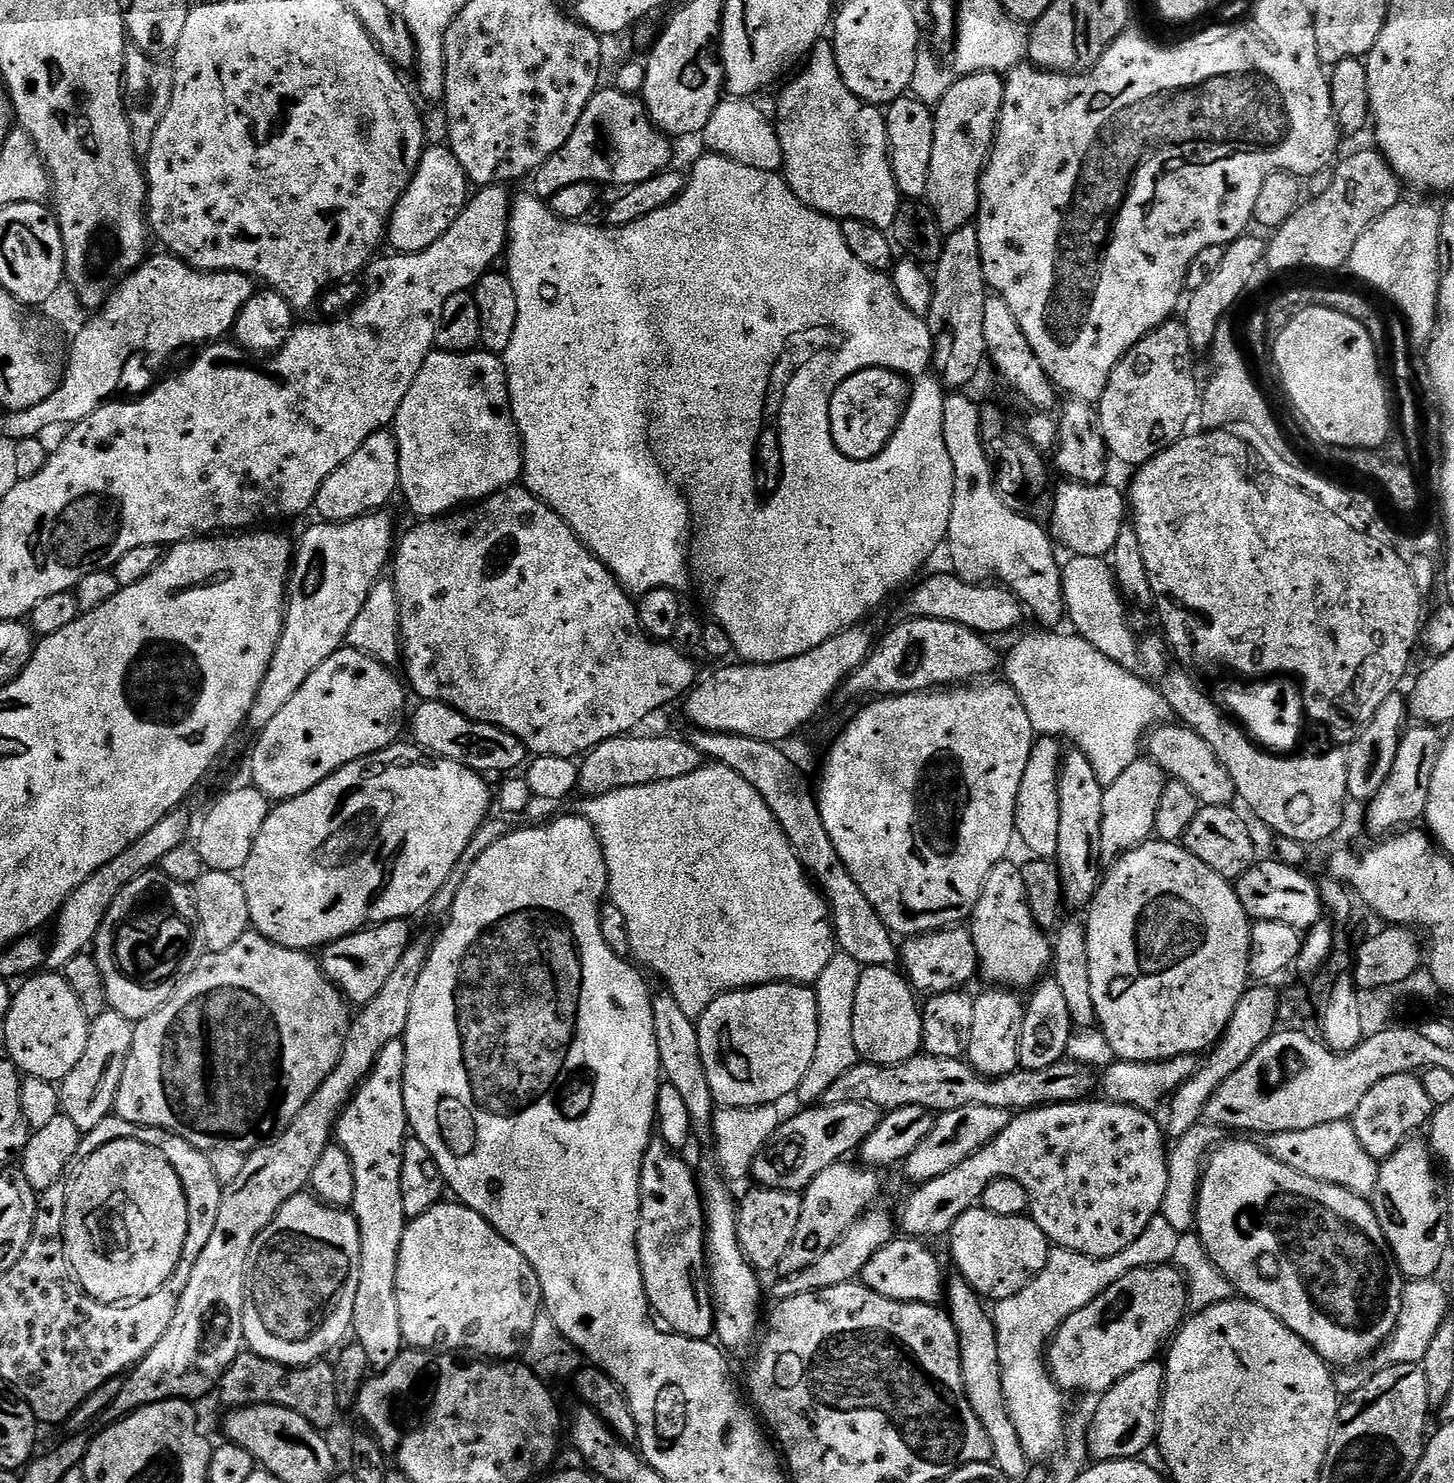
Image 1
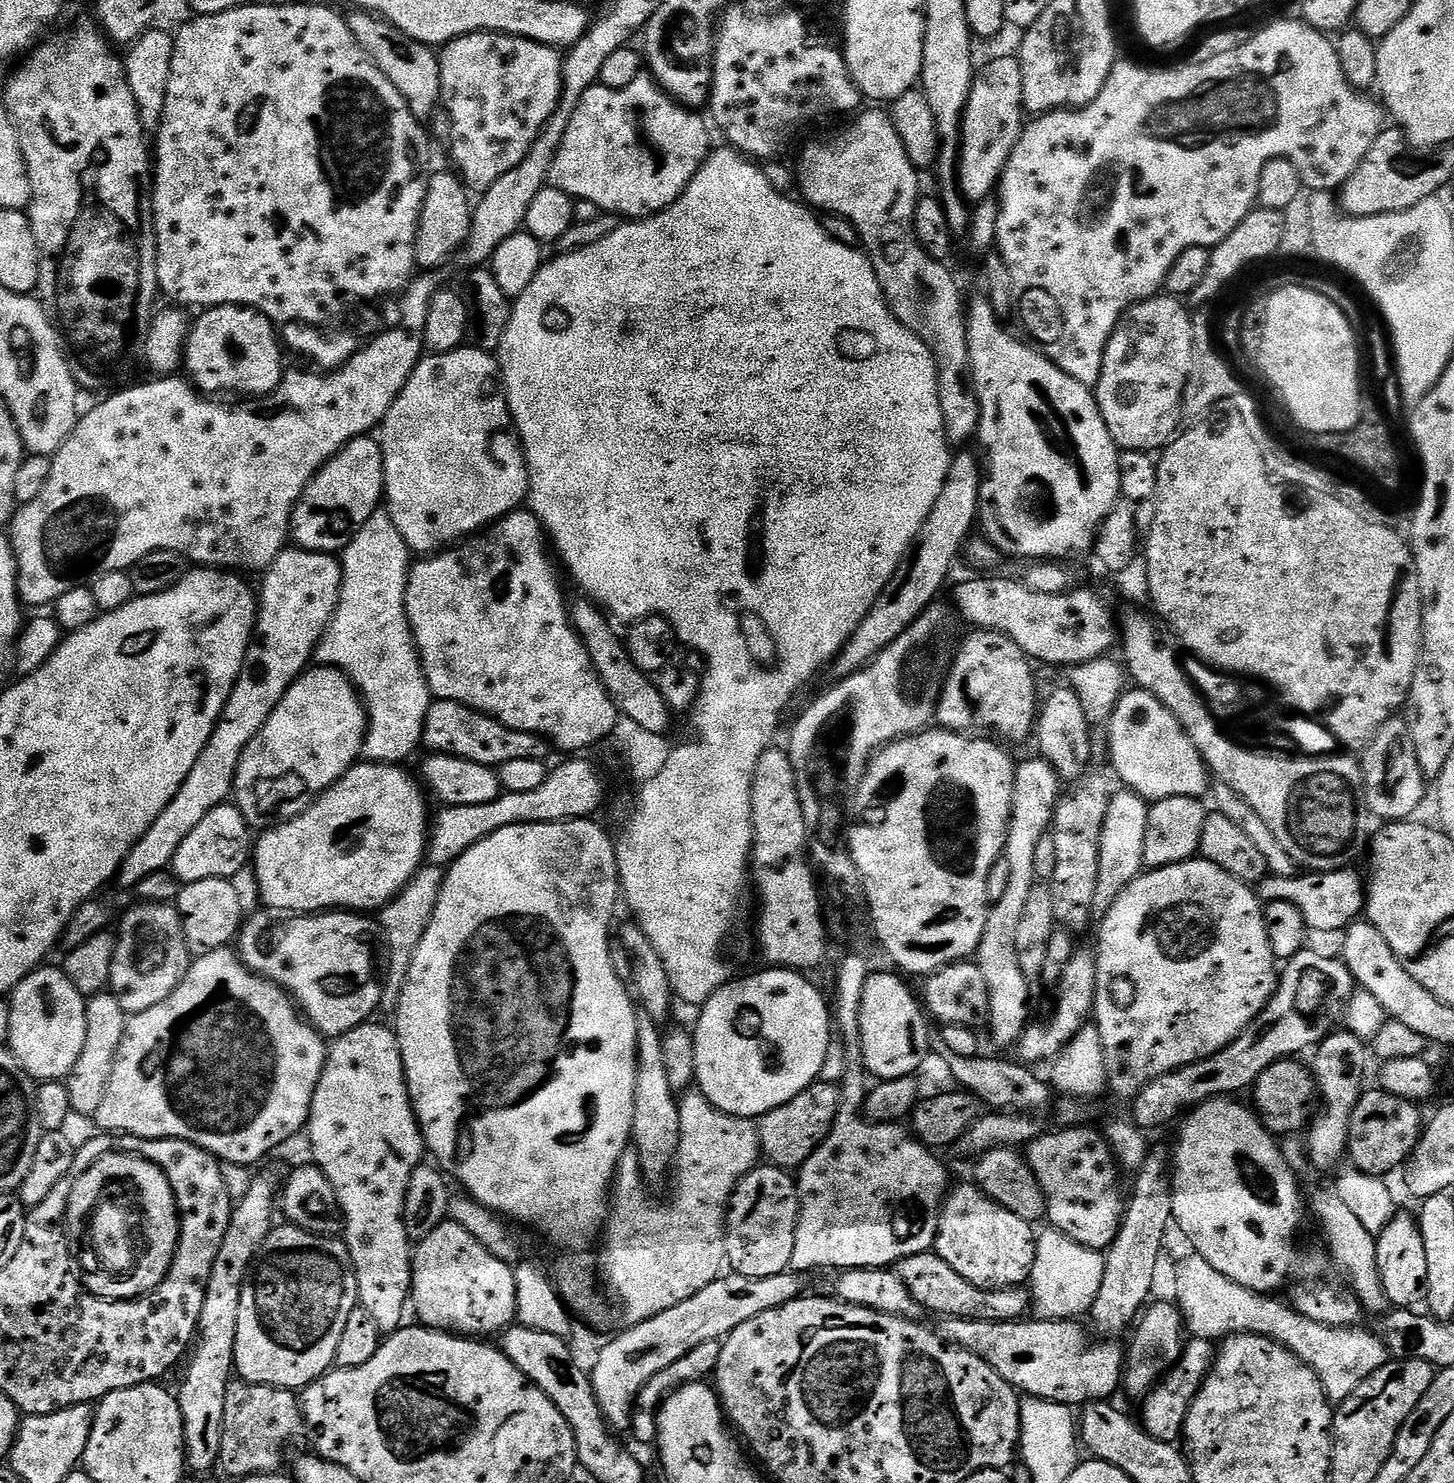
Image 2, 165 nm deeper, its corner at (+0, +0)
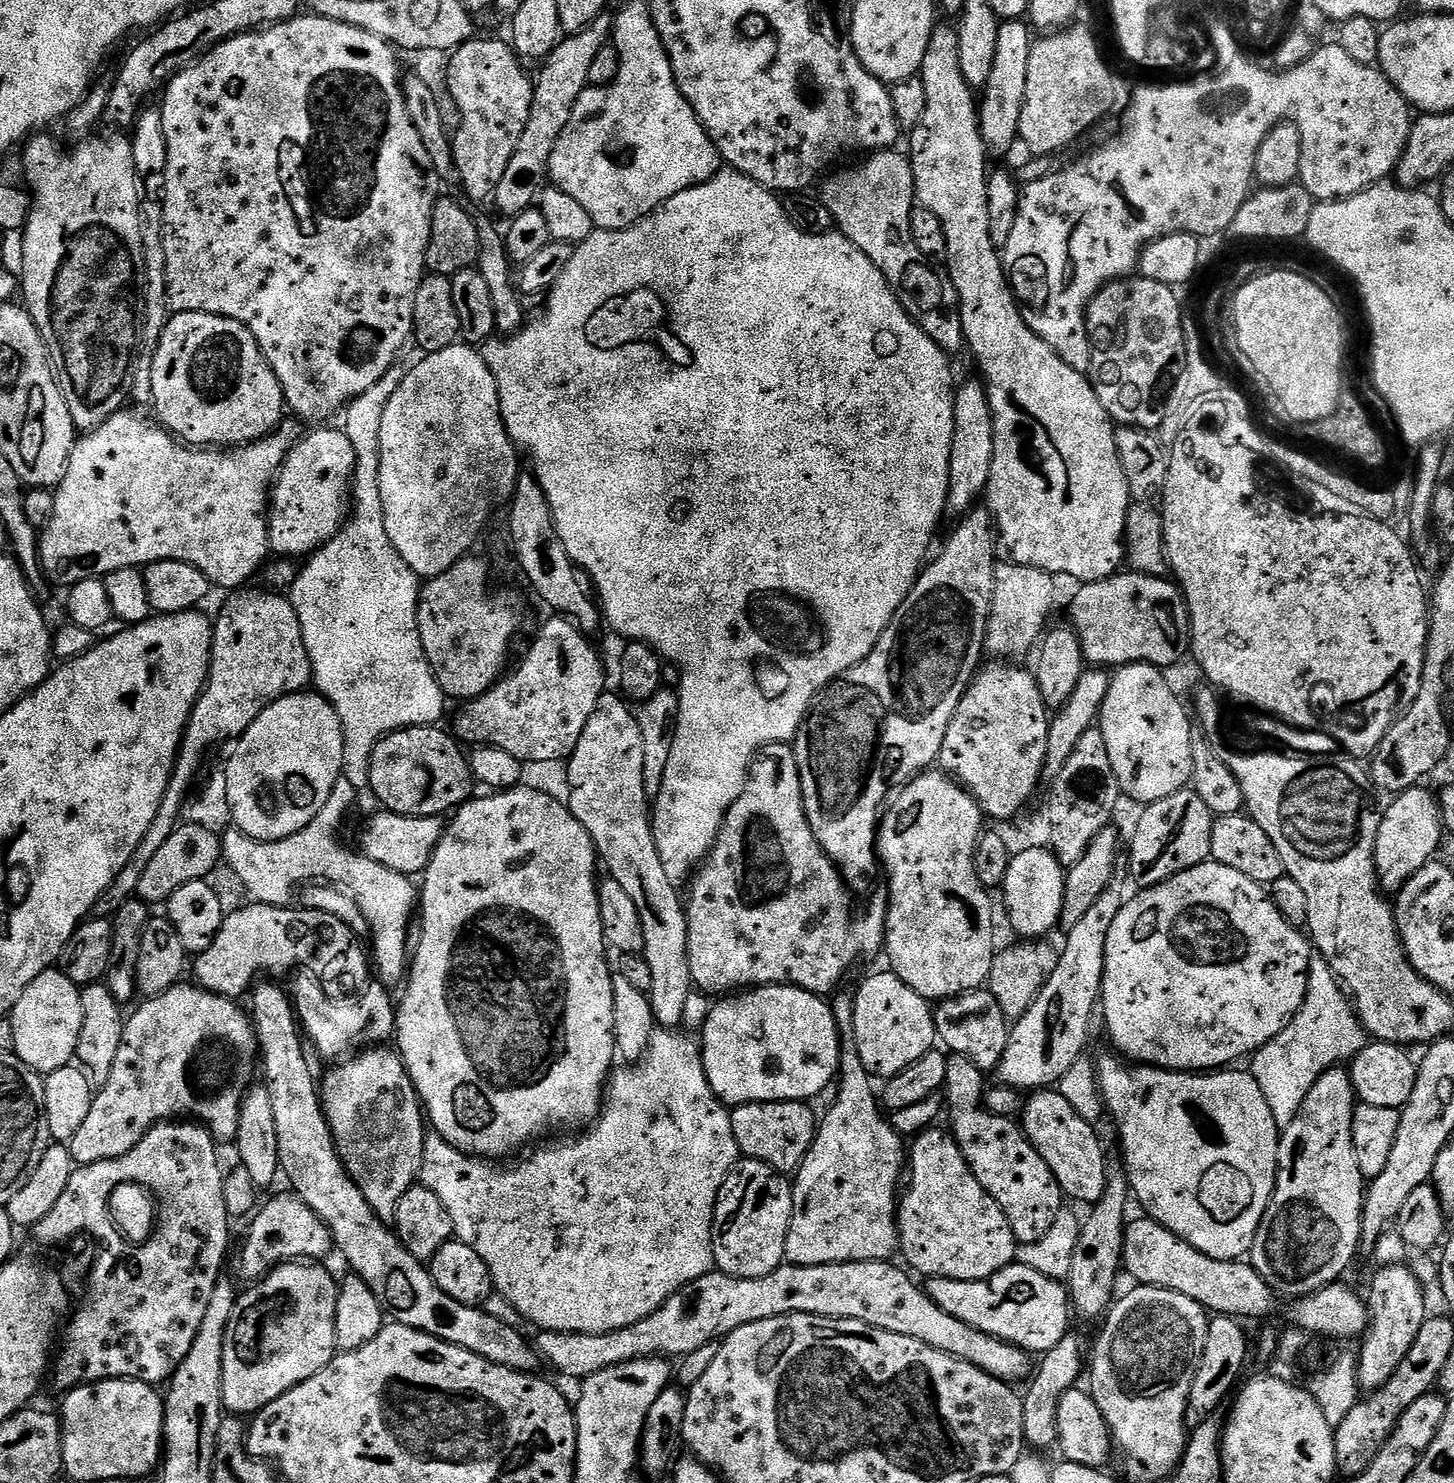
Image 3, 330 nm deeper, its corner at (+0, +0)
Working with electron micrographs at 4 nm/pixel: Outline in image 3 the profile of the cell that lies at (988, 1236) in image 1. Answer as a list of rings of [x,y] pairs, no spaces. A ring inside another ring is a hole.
[[[933,1126],[927,1132],[921,1132],[910,1144],[910,1171],[906,1176],[906,1187],[898,1200],[899,1251],[902,1256],[904,1252],[908,1259],[907,1267],[913,1273],[921,1272],[924,1278],[988,1280],[1016,1260],[1018,1242],[1014,1238],[1014,1230],[1010,1230],[1010,1222],[1006,1222],[1006,1214],[1002,1214],[1002,1206],[986,1194],[978,1178],[974,1178],[966,1158],[962,1158],[962,1150],[956,1145],[955,1136],[938,1129]]]

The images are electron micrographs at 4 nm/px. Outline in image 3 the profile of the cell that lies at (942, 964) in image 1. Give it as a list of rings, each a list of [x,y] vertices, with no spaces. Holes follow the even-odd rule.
[[[987,990],[965,992],[963,996],[955,996],[953,1000],[939,1001],[934,1008],[934,1019],[939,1043],[941,1045],[944,1043],[943,1047],[949,1053],[970,1058],[970,1062],[974,1062],[974,1066],[978,1066],[985,1074],[991,1073],[1002,1061],[1002,1054],[1006,1051],[1010,1021],[1008,1015],[1002,1010],[1002,1006],[998,1006],[998,998],[994,998],[992,992]]]

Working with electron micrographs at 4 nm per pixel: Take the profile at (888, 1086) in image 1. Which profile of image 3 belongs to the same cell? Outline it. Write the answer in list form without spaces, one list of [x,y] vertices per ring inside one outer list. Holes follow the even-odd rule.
[[[802,1100],[737,1104],[731,1114],[734,1142],[738,1142],[741,1157],[766,1162],[776,1172],[795,1173],[816,1140],[818,1117],[811,1103]]]

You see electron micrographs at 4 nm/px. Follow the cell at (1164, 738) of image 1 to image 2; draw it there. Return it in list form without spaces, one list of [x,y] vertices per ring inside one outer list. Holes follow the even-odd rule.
[[[1139,690],[1125,691],[1106,721],[1108,727],[1108,756],[1112,759],[1112,768],[1129,792],[1137,792],[1143,800],[1155,802],[1179,796],[1203,797],[1210,788],[1210,773],[1204,759],[1198,754],[1194,742],[1182,730],[1178,718],[1154,698],[1154,694]]]

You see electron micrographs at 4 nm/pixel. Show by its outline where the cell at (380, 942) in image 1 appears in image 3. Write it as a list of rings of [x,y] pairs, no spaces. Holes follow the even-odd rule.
[[[252,902],[225,915],[214,942],[195,957],[194,980],[208,992],[240,998],[261,974],[288,972],[295,964],[301,964],[304,968],[313,968],[324,980],[334,979],[340,968],[340,984],[348,991],[345,993],[352,994],[369,983],[368,970],[370,974],[369,953],[364,953],[363,946],[356,939],[358,936],[353,925],[329,912],[303,906],[279,908]]]

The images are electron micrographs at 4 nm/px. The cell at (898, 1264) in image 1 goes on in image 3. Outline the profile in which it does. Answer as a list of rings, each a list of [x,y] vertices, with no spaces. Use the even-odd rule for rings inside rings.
[[[1019,1262],[1009,1264],[988,1280],[951,1280],[933,1276],[927,1281],[926,1291],[928,1297],[939,1308],[946,1310],[946,1314],[966,1322],[966,1326],[977,1328],[979,1332],[985,1332],[1008,1344],[1024,1348],[1029,1354],[1043,1354],[1054,1350],[1054,1346],[1058,1346],[1058,1342],[1062,1342],[1062,1338],[1070,1332],[1068,1328],[1070,1297],[1067,1287],[1061,1281],[1046,1274],[1038,1274],[1038,1270],[1030,1270],[1030,1266]]]

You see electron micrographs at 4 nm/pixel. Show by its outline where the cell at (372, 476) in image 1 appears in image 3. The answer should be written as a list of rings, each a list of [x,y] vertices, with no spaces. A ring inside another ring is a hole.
[[[316,426],[309,436],[301,435],[280,467],[268,509],[268,546],[277,557],[311,556],[339,534],[352,511],[354,446],[339,427],[328,427]]]

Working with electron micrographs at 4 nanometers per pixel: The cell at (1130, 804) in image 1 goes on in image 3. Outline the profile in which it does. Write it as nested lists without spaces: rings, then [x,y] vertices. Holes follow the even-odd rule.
[[[1117,875],[1110,886],[1102,892],[1102,897],[1094,902],[1094,906],[1090,906],[1089,913],[1067,931],[1066,946],[1061,949],[1058,966],[1054,968],[1054,973],[1030,1006],[1030,1010],[1015,1021],[1009,1029],[1006,1051],[1002,1054],[1002,1061],[994,1069],[997,1083],[1017,1090],[1048,1088],[1059,1083],[1060,1079],[1070,1070],[1070,1066],[1083,1057],[1086,1040],[1089,1041],[1090,1038],[1090,1012],[1094,1004],[1100,1000],[1103,991],[1106,938],[1109,937],[1110,929],[1128,899],[1128,894],[1123,888],[1129,887],[1129,884],[1130,880],[1127,875]]]

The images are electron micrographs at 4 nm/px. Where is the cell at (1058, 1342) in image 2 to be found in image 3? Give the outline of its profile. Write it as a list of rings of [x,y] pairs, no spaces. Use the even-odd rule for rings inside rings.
[[[859,1260],[818,1266],[785,1262],[762,1278],[738,1278],[713,1270],[685,1288],[679,1288],[654,1314],[622,1330],[606,1334],[541,1331],[540,1337],[535,1337],[534,1347],[545,1365],[549,1364],[554,1371],[582,1382],[590,1374],[598,1374],[598,1370],[606,1370],[622,1362],[651,1356],[683,1358],[701,1350],[707,1343],[723,1340],[738,1330],[738,1326],[793,1312],[857,1320],[875,1328],[890,1330],[890,1334],[918,1338],[918,1342],[926,1342],[926,1346],[934,1350],[942,1350],[970,1362],[1005,1384],[1016,1386],[1019,1380],[1027,1381],[1033,1375],[1034,1360],[1027,1350],[979,1332],[977,1328],[966,1326],[966,1322],[946,1314],[946,1310],[939,1308],[928,1297],[927,1291],[921,1285],[919,1288],[911,1280],[913,1277],[901,1268],[896,1262],[886,1260]]]

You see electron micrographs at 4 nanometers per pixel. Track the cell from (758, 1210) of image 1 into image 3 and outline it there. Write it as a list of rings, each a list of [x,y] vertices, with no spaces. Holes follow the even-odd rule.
[[[741,1158],[721,1186],[716,1199],[712,1223],[712,1263],[727,1276],[762,1278],[785,1263],[786,1238],[792,1221],[794,1194],[792,1180],[783,1172],[776,1172],[766,1162]]]

